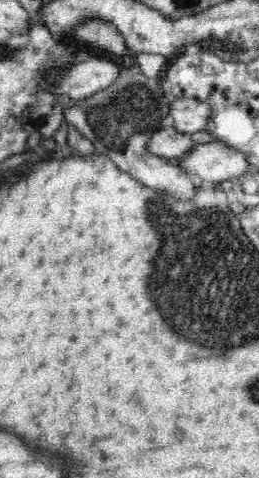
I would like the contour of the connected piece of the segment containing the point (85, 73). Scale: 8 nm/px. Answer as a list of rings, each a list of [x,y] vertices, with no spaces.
[[[83,57],[83,59],[73,64],[73,67],[69,67],[61,73],[61,83],[54,87],[54,93],[59,95],[68,95],[70,99],[80,100],[81,98],[90,98],[95,92],[104,90],[110,85],[115,85],[119,75],[121,75],[121,65],[115,63],[115,61],[109,61],[109,59],[100,59],[97,57]]]

